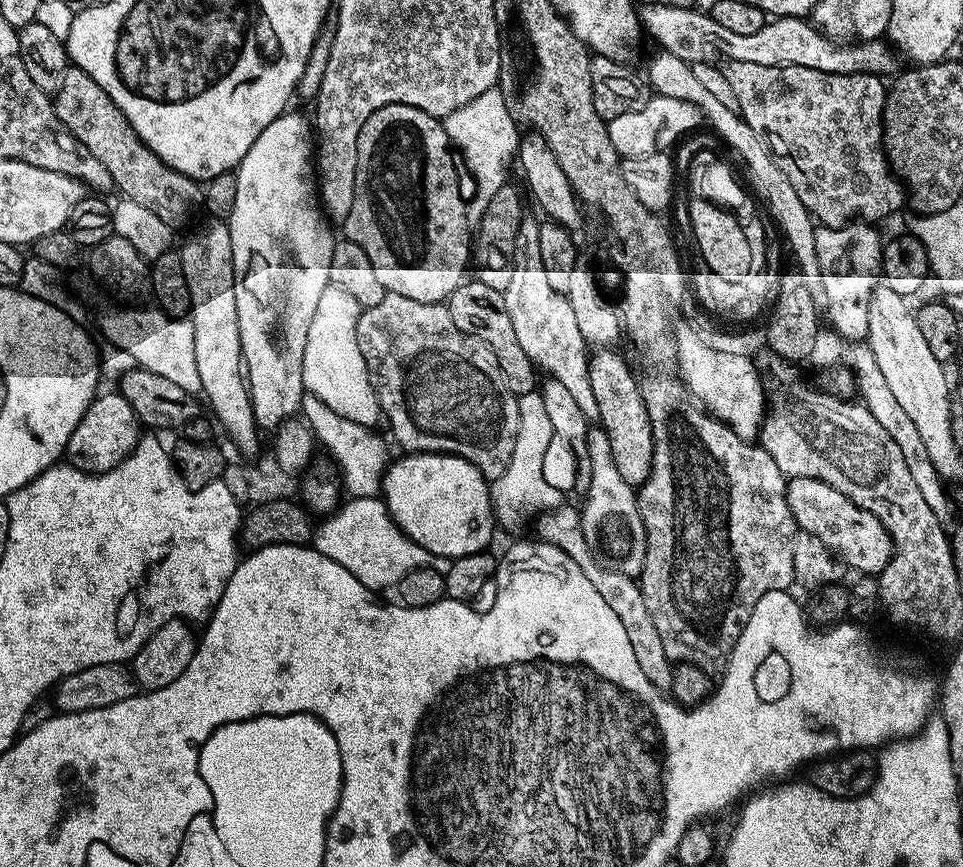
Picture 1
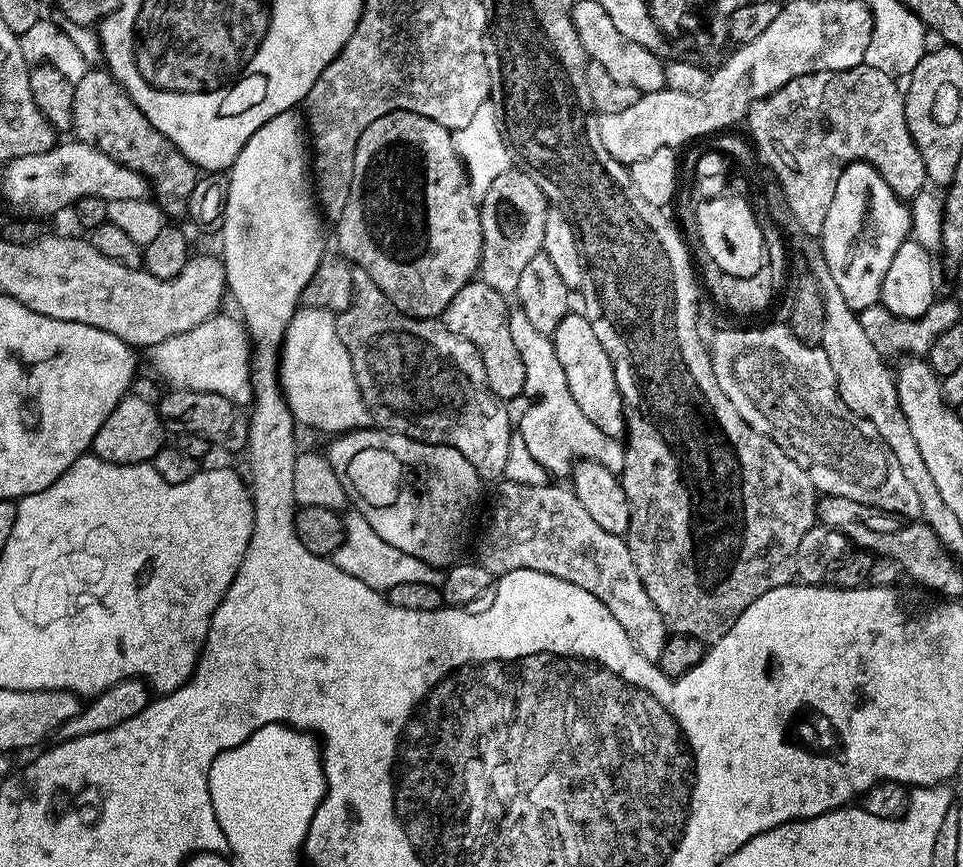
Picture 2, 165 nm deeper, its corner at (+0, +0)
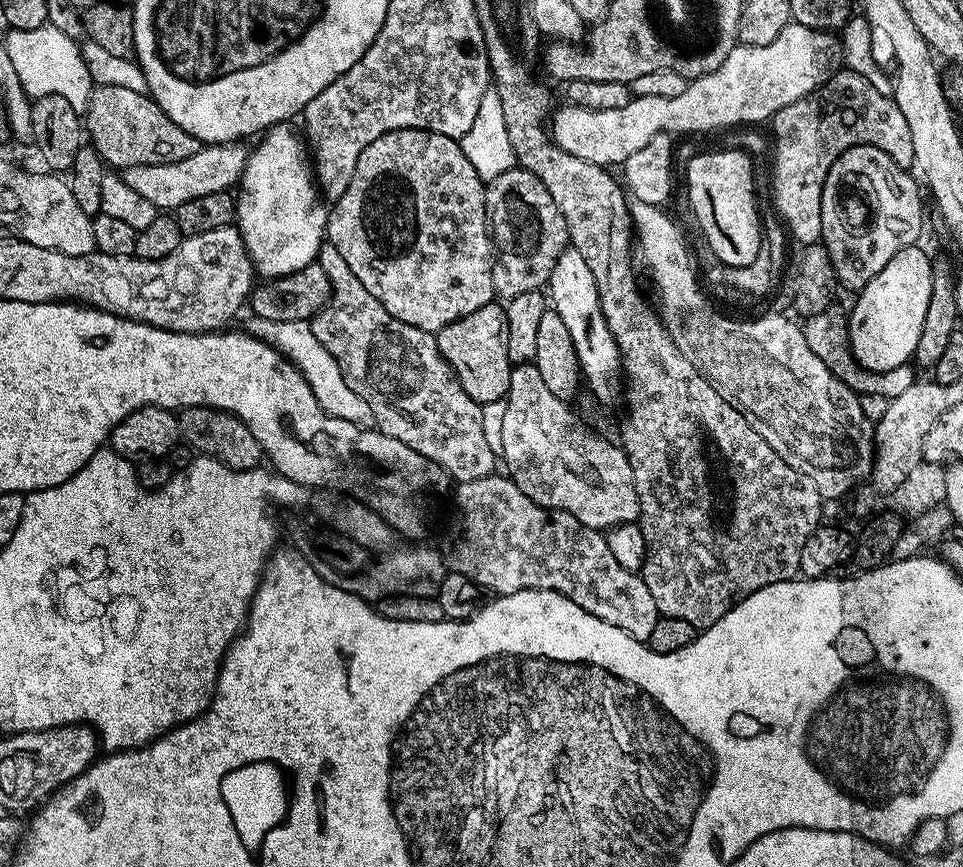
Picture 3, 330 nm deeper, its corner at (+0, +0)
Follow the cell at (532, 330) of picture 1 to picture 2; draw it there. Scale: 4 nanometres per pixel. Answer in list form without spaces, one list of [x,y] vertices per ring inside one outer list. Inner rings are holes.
[[[513,311],[510,315],[510,334],[514,337],[514,346],[518,346],[518,355],[522,358],[522,366],[526,366],[526,386],[524,387],[523,399],[528,400],[528,405],[524,408],[520,420],[518,416],[518,439],[524,443],[526,450],[530,450],[530,455],[548,471],[549,477],[567,477],[573,469],[573,465],[581,460],[593,460],[600,463],[606,470],[619,474],[624,471],[624,450],[625,445],[620,440],[610,438],[578,410],[578,402],[570,394],[570,385],[566,382],[566,374],[562,371],[562,366],[558,366],[558,354],[554,352],[552,338],[549,333],[534,330],[530,326],[530,318],[522,311]]]

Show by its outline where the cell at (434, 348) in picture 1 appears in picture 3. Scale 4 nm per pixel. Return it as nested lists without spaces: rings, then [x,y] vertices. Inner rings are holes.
[[[321,244],[318,263],[330,278],[332,296],[328,305],[312,317],[312,333],[318,342],[322,342],[322,346],[326,346],[326,350],[330,350],[330,354],[334,354],[350,390],[354,390],[354,394],[358,394],[358,398],[370,406],[375,427],[390,438],[404,440],[410,450],[418,450],[418,454],[433,460],[444,471],[445,477],[453,476],[453,481],[465,484],[474,482],[474,478],[493,475],[498,468],[498,452],[493,441],[492,444],[488,441],[488,432],[484,429],[485,409],[474,402],[466,390],[462,390],[452,367],[438,350],[435,335],[418,330],[418,326],[398,322],[398,318],[389,314],[386,306],[382,306],[382,302],[378,302],[378,298],[374,298],[374,294],[370,294],[362,282],[358,282],[354,270],[346,266],[342,254],[338,254],[332,244]]]

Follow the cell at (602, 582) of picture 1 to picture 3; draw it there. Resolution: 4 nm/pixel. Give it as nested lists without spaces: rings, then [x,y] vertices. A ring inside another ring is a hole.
[[[493,474],[486,478],[474,478],[474,482],[457,483],[456,508],[460,513],[452,520],[452,533],[442,547],[442,555],[448,572],[457,572],[470,578],[481,589],[492,591],[496,596],[518,594],[518,590],[537,588],[554,590],[570,602],[582,606],[590,614],[618,626],[635,640],[647,641],[661,615],[656,608],[654,597],[646,586],[643,575],[625,568],[614,558],[613,551],[607,545],[603,531],[582,526],[574,514],[562,510],[543,508],[522,490],[506,474]]]

